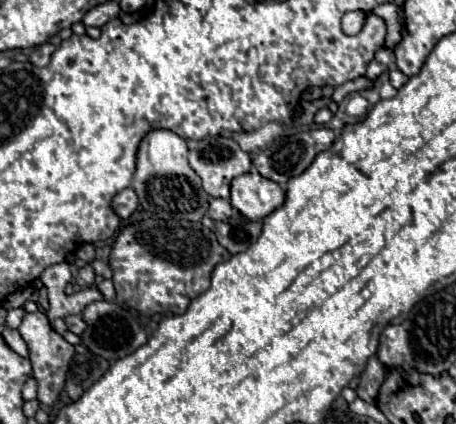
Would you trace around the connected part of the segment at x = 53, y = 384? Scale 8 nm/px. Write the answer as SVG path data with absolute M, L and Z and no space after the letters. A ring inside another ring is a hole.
M41 310L23 316L23 322L19 326L19 334L21 334L21 338L25 340L25 344L29 348L33 378L37 380L37 400L41 404L53 404L59 398L59 394L65 386L65 376L67 376L69 364L73 360L75 348L73 348L73 344L69 344L61 334L57 334L51 328L51 322L49 322L47 314L41 312Z

